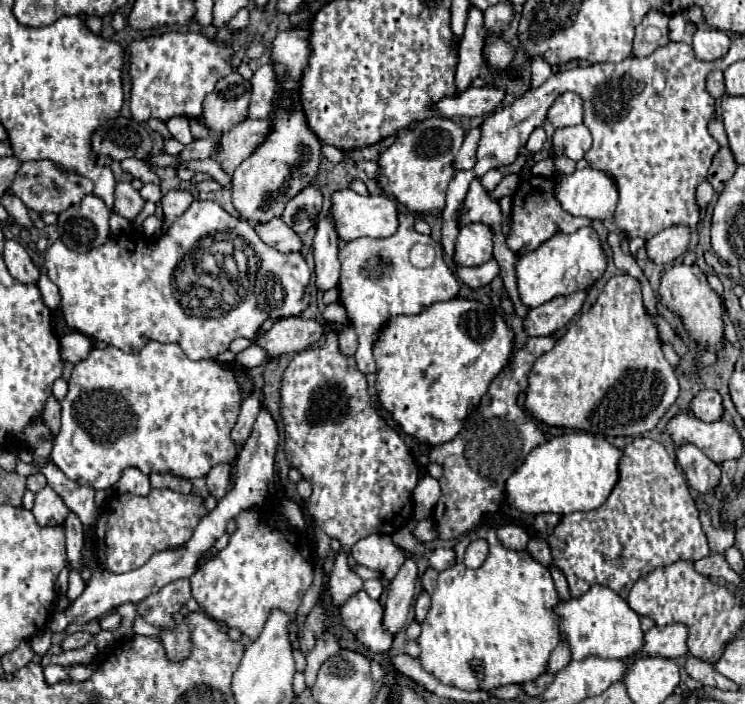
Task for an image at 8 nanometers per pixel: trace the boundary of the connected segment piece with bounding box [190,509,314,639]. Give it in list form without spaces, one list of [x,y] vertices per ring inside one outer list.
[[[258,509],[240,513],[236,523],[238,523],[238,531],[230,537],[228,547],[198,567],[198,571],[190,577],[190,587],[192,587],[192,597],[198,601],[200,609],[204,609],[208,617],[216,621],[224,621],[228,627],[236,627],[242,633],[250,635],[250,639],[256,639],[264,627],[270,609],[280,607],[288,615],[296,615],[304,593],[308,591],[314,580],[312,551],[307,541],[300,541],[296,537],[292,539],[284,531],[270,529],[266,521],[260,517]]]

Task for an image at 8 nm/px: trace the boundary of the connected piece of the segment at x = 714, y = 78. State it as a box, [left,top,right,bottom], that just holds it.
[706,71,726,99]

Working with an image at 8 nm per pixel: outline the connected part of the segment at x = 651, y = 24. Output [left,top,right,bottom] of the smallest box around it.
[632,11,670,57]

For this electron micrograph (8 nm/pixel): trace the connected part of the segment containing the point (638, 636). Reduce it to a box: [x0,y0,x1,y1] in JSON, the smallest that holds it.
[556,585,644,661]

